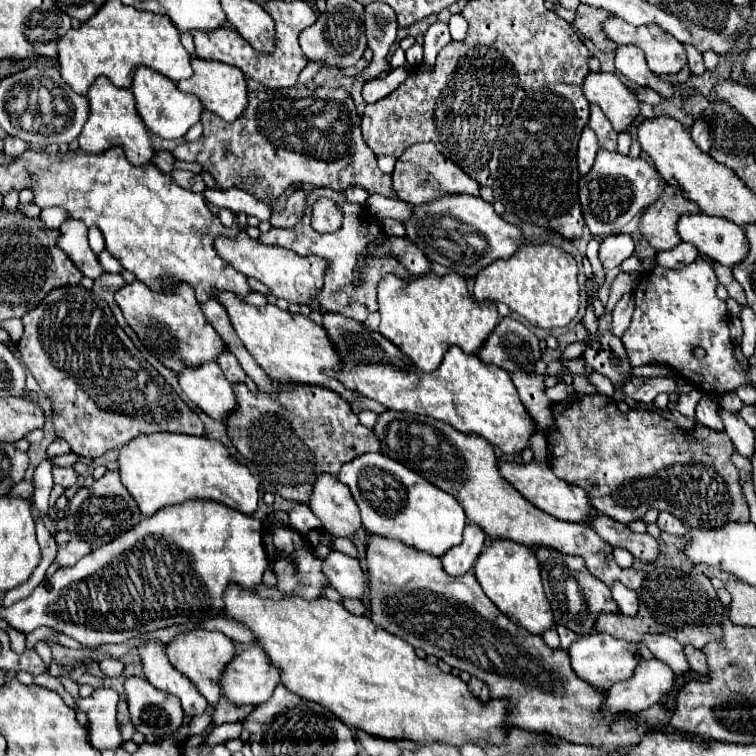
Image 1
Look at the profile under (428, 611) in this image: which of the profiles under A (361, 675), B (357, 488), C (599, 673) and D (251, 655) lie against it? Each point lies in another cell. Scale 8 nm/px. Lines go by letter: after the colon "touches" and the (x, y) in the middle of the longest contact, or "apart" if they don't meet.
A: touches (389, 632)
B: touches (405, 544)
C: touches (580, 677)
D: apart

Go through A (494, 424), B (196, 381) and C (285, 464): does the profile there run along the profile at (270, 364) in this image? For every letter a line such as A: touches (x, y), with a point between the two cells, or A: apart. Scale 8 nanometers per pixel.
A: touches (339, 366)
B: apart
C: touches (317, 385)

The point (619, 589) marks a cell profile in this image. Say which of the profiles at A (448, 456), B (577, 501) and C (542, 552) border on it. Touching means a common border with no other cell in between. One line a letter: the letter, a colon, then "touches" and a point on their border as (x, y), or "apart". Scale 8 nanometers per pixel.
A: touches (623, 585)
B: apart
C: touches (614, 599)

